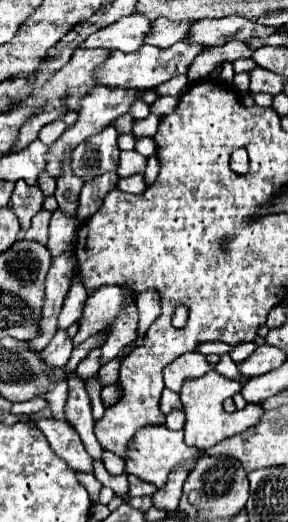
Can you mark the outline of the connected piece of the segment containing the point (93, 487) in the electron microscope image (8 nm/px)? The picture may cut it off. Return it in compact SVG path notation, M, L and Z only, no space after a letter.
M75 472L75 474L77 474L77 480L87 488L87 492L89 492L89 496L91 496L91 502L95 504L97 498L99 498L101 482L99 482L93 474L89 474L89 472Z

